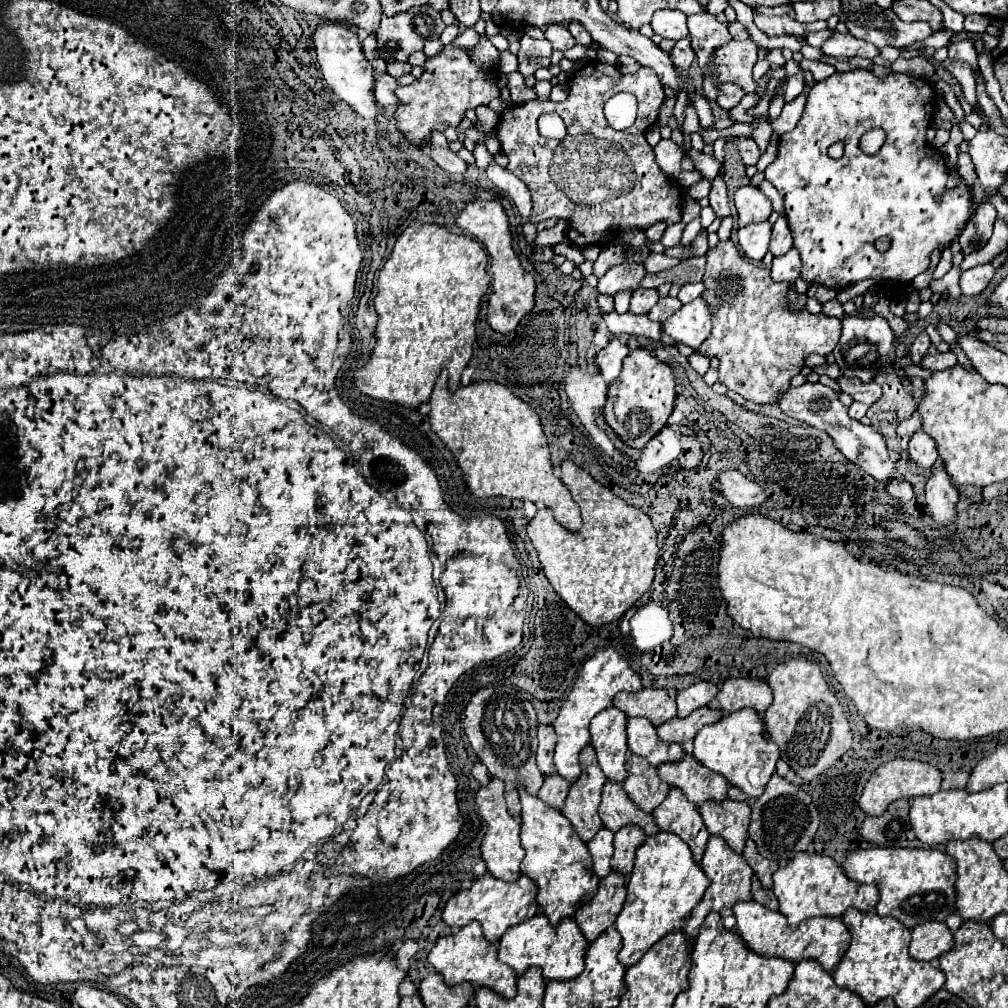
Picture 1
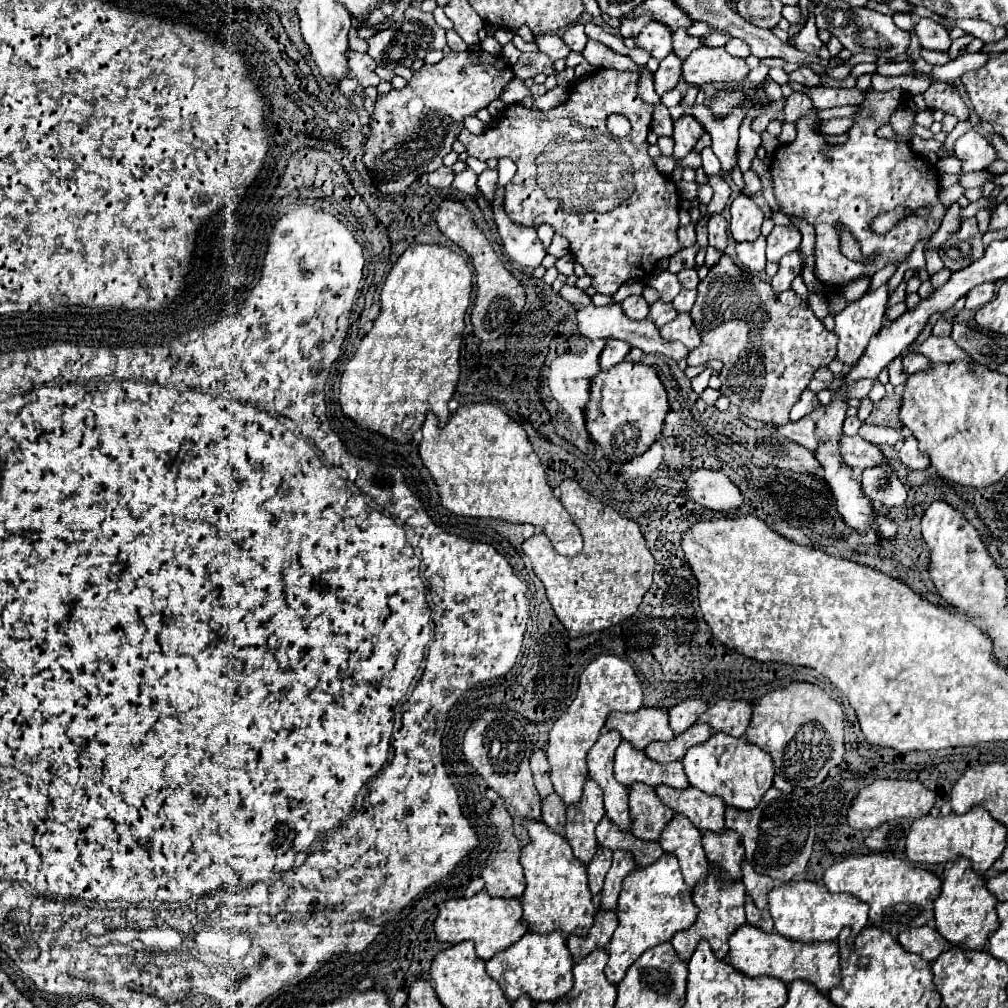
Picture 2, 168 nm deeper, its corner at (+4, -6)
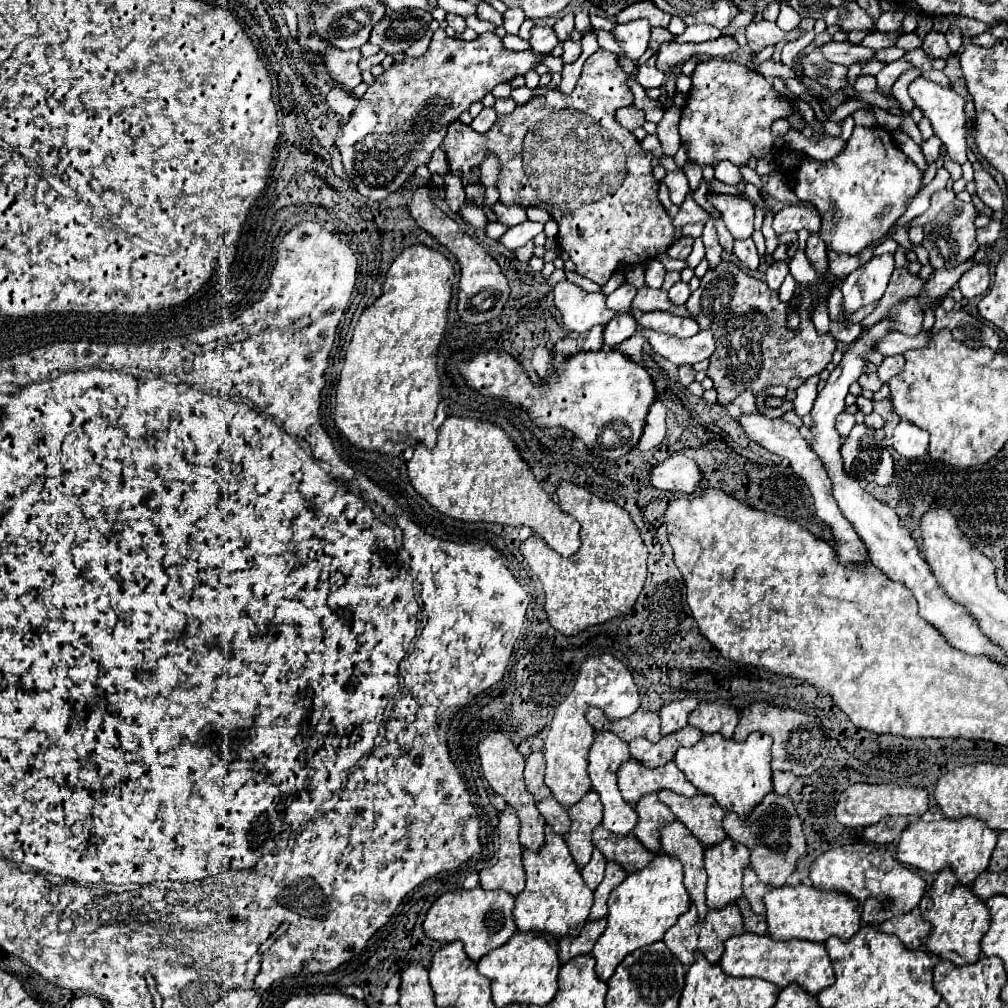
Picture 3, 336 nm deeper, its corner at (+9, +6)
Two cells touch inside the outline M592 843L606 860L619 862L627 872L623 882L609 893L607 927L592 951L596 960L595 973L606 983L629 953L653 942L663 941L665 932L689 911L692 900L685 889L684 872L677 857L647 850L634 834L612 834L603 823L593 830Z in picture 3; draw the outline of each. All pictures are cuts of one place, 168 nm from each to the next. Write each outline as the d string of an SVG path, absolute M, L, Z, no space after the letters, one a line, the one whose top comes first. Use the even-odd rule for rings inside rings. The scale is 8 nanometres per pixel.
M603 823L598 824L592 832L592 843L608 861L619 862L627 874L645 868L653 860L656 852L647 850L634 834L612 834Z
M656 853L653 860L637 872L627 874L621 884L609 893L607 927L595 943L595 973L607 982L627 955L642 946L663 941L665 932L677 919L689 911L691 897L684 885L684 872L680 860L669 854Z

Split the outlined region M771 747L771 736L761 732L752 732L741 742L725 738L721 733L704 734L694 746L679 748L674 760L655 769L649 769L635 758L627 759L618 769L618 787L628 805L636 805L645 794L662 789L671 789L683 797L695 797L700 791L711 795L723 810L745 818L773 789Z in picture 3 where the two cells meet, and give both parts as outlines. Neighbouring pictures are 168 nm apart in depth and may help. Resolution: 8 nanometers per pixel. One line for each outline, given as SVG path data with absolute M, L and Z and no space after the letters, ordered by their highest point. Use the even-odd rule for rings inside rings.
M752 732L741 742L725 738L721 733L704 734L694 746L679 748L672 762L696 790L711 795L723 810L745 818L773 789L771 747L771 736L761 732Z
M629 758L619 766L617 782L628 805L636 805L645 794L662 789L671 789L683 797L695 797L698 792L672 761L649 769L640 760Z

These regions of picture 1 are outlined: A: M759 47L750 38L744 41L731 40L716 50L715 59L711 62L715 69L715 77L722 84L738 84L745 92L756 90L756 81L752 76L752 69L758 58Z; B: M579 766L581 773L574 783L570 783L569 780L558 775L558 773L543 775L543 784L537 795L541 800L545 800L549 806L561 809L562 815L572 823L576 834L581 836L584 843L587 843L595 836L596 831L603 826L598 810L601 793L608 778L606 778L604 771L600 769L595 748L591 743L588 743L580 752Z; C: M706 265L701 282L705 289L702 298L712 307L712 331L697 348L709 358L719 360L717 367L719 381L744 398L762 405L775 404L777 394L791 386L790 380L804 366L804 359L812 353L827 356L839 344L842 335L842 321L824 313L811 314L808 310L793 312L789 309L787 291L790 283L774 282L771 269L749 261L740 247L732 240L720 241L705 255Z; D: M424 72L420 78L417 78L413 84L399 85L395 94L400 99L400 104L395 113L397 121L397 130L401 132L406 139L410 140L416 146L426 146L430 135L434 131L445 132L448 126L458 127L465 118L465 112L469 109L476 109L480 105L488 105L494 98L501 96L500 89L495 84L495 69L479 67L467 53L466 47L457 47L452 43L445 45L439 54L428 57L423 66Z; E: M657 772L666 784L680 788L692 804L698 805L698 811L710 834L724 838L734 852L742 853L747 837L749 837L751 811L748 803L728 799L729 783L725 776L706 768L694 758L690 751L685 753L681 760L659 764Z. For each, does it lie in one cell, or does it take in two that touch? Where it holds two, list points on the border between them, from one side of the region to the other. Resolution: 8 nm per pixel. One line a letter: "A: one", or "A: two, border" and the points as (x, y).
A: one
B: two, border (571, 783), (565, 796), (561, 809)
C: one
D: one
E: two, border (727, 798), (720, 800), (706, 799), (698, 805)

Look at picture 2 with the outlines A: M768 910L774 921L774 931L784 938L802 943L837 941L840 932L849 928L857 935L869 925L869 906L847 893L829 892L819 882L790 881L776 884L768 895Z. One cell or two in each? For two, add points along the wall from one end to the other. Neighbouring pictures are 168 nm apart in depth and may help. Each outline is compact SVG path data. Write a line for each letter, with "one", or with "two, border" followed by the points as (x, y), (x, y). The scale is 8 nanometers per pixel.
A: one

